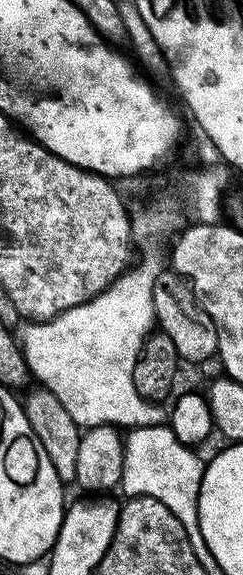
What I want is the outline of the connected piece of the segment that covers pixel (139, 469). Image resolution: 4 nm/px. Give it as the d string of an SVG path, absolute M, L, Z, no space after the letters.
M169 425L136 427L129 433L131 435L127 434L124 439L126 452L124 453L124 469L120 484L120 491L123 491L123 496L147 495L148 497L156 497L156 501L168 505L168 509L172 509L172 513L180 521L180 525L184 525L184 529L188 533L188 541L192 541L192 549L199 553L205 552L206 542L204 541L204 533L200 533L200 521L198 520L198 494L202 484L203 460L198 460L181 443L183 440L174 433Z

